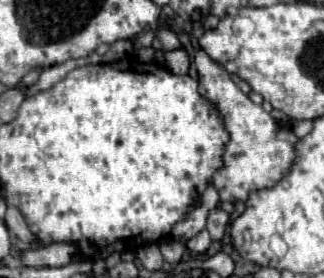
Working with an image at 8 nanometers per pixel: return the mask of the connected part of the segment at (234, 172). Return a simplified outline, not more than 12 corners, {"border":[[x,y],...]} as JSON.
{"border":[[211,61],[199,91],[231,141],[213,177],[221,201],[247,201],[293,167],[299,137]]}

